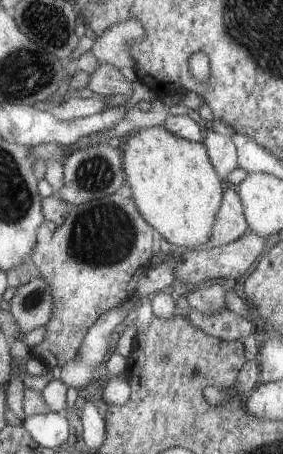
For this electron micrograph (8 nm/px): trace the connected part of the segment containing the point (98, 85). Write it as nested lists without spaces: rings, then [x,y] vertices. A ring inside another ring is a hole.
[[[98,64],[94,73],[89,74],[87,89],[93,94],[107,98],[112,95],[130,96],[132,85],[119,73],[117,69],[109,64]]]

